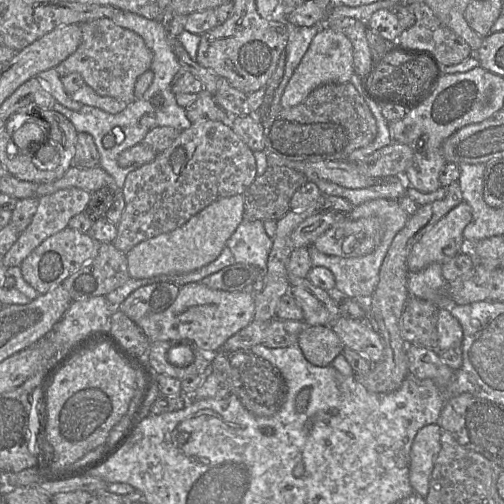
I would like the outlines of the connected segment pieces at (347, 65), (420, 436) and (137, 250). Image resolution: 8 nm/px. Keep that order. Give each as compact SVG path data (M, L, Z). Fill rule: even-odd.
M323 24L289 80L281 96L281 107L290 108L300 104L314 89L323 84L347 83L351 80L353 74L351 41L343 33Z
M439 424L421 428L413 441L410 452L409 480L414 493L425 498L429 491L431 473L441 449Z
M233 195L218 199L177 229L160 234L134 246L127 254L128 273L133 279L188 273L213 262L244 219L244 197Z

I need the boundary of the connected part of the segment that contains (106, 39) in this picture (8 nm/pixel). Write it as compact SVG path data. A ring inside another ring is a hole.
M109 18L80 23L82 41L78 49L55 69L60 77L79 73L98 95L115 98L125 104L135 101L137 79L150 70L153 53L135 32L116 25Z

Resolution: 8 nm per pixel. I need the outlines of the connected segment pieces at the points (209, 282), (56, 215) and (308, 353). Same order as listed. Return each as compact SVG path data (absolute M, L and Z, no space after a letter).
M234 263L205 277L200 283L211 289L245 292L246 286L253 285L258 278L263 278L263 276L264 271L254 265Z
M67 188L39 198L37 211L30 225L20 233L18 240L2 258L2 266L20 267L27 256L45 239L67 228L69 220L77 214L85 213L91 193L79 188Z
M323 325L308 326L300 333L297 345L305 358L311 364L319 367L331 365L345 348L331 327Z

